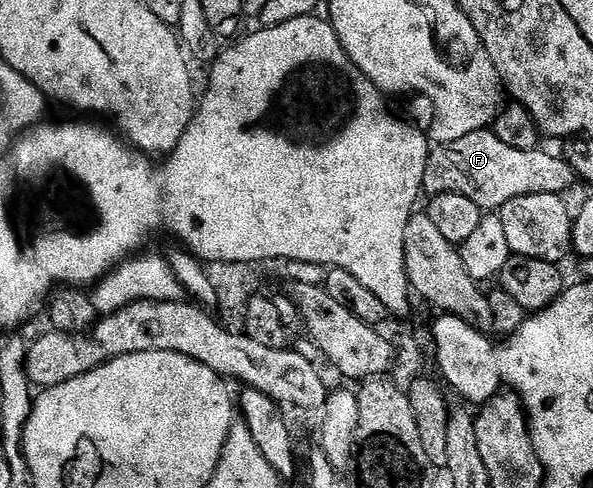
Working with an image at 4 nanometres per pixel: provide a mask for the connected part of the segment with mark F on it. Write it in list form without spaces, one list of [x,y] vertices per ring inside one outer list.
[[[493,130],[464,134],[456,142],[434,144],[424,170],[423,193],[427,197],[445,192],[464,194],[464,198],[472,198],[483,210],[501,210],[512,198],[528,194],[562,196],[576,183],[575,172],[561,155],[542,151],[541,147],[516,150],[516,146],[500,142]]]

